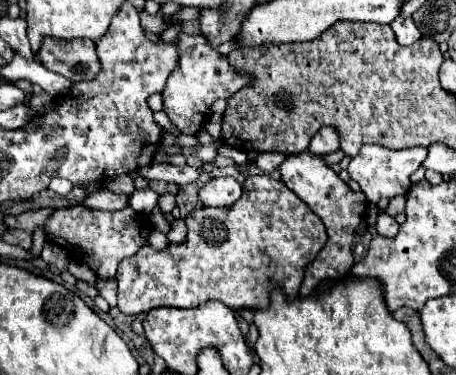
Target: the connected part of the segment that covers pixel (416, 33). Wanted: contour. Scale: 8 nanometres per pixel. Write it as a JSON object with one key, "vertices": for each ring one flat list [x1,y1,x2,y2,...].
{"vertices":[[398,16,390,26,392,26,392,30,394,30,396,40,398,40,400,46,410,46,410,44,414,44,416,40,422,38,422,36,420,36,420,30,416,28,416,24,414,24,412,18]]}

